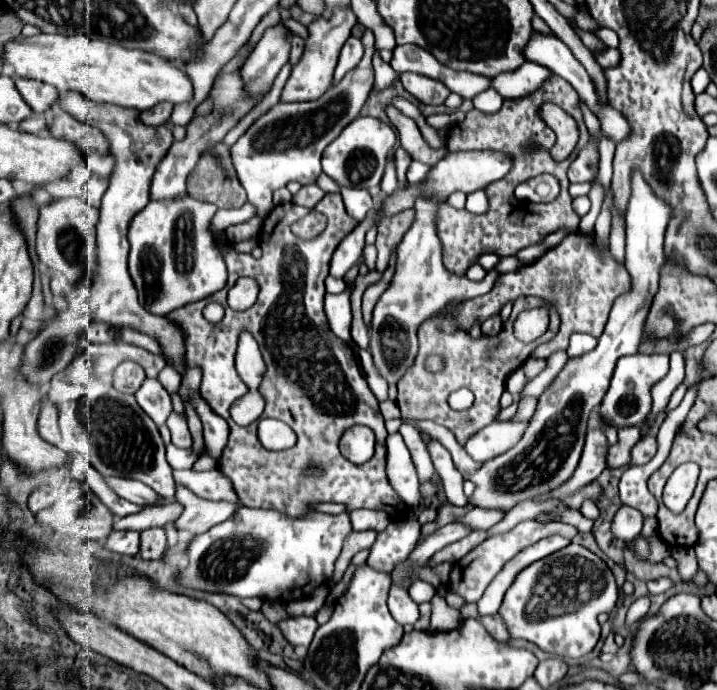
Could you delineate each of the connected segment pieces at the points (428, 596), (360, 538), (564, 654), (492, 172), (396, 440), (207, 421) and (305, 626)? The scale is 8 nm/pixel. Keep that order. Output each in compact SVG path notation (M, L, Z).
M415 580L409 588L409 596L415 604L423 604L423 602L431 602L435 596L435 588L429 582L423 580Z
M367 530L367 532L353 532L353 534L347 538L347 542L345 542L345 546L343 546L343 552L341 552L341 556L339 556L337 564L335 564L333 582L339 582L339 580L343 578L343 574L345 574L345 570L347 570L351 558L353 558L359 550L369 548L369 546L373 544L373 540L375 540L375 532L371 532L371 530Z
M569 544L517 574L503 598L499 616L513 640L527 640L543 652L563 660L577 660L587 656L599 642L597 616L611 612L617 598L619 588L607 564L587 548Z
M481 150L481 152L449 152L437 166L433 166L431 174L429 174L429 182L425 184L425 192L429 192L429 196L437 196L441 200L447 200L447 196L455 190L461 190L465 194L475 192L475 190L483 190L489 184L505 178L507 172L511 172L513 168L513 156L511 154L503 154L503 152L495 152L495 150Z
M399 432L387 438L387 476L395 492L408 506L408 518L417 518L426 508L419 490L419 478L411 454Z
M199 394L193 396L193 404L201 416L203 422L203 432L205 432L205 446L207 446L207 454L213 460L221 458L221 452L225 448L225 442L229 438L229 426L225 420L221 420L221 416L213 414L213 410L203 402L203 398Z
M299 616L299 618L287 618L283 622L279 622L279 628L283 630L285 638L293 644L293 646L309 646L313 640L313 634L317 630L317 622L315 618L307 618L307 616Z

